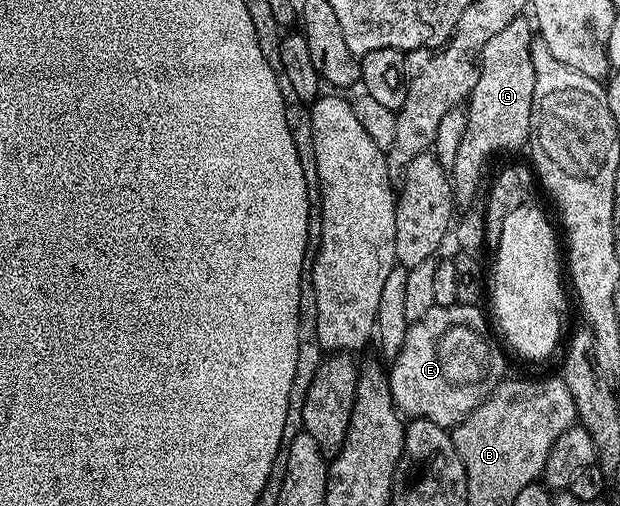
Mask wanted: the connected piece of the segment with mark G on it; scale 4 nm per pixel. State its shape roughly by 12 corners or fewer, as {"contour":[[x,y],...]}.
{"contour":[[525,16],[484,43],[468,127],[448,170],[475,204],[493,153],[530,139],[536,29]]}

